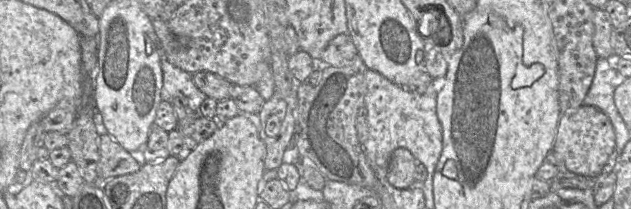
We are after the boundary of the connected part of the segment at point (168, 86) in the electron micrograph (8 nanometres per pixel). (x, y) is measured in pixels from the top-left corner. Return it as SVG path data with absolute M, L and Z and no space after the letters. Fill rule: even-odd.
M164 55L161 59L161 68L163 72L162 100L172 102L174 96L182 93L188 98L190 107L199 111L206 95L194 84L192 74L171 64Z

